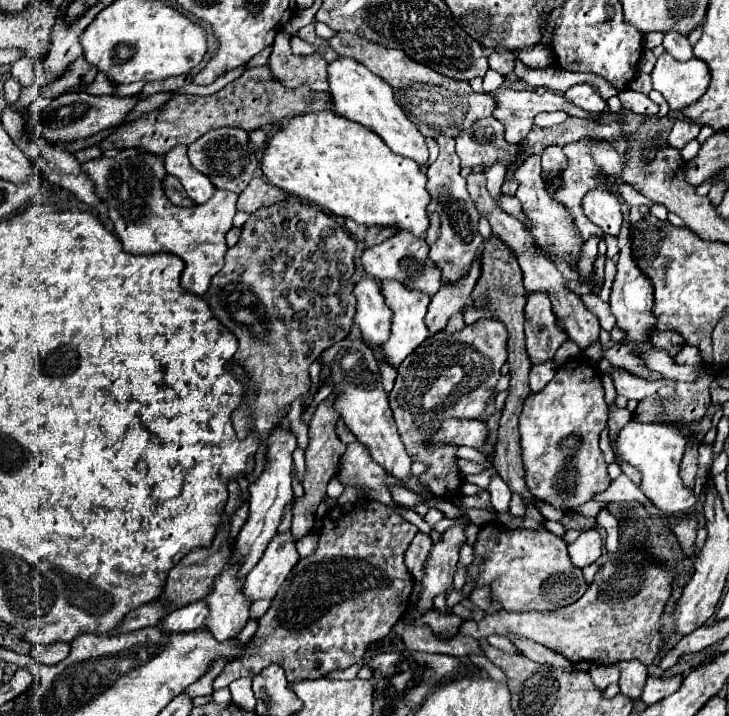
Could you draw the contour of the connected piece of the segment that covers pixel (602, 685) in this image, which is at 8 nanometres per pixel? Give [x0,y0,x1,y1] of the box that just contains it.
[589,665,619,691]

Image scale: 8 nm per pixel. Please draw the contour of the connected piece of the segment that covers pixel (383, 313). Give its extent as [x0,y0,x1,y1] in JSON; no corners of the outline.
[353,277,391,347]

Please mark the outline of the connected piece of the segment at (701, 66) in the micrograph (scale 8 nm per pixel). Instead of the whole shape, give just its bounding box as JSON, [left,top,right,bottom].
[651,53,709,111]

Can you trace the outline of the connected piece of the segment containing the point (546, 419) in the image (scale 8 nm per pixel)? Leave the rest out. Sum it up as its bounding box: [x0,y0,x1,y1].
[519,359,611,511]

